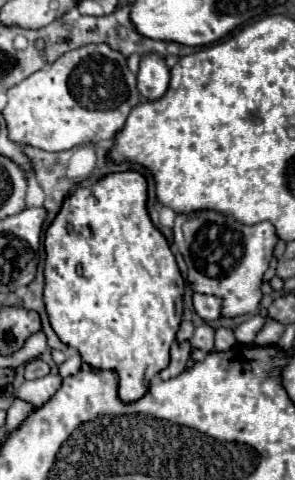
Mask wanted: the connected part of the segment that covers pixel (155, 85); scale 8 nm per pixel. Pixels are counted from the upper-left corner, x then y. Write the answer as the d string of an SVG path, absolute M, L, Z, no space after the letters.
M144 55L140 61L140 73L138 73L138 91L146 101L160 99L170 83L170 71L164 63L164 59L158 59L154 55Z

